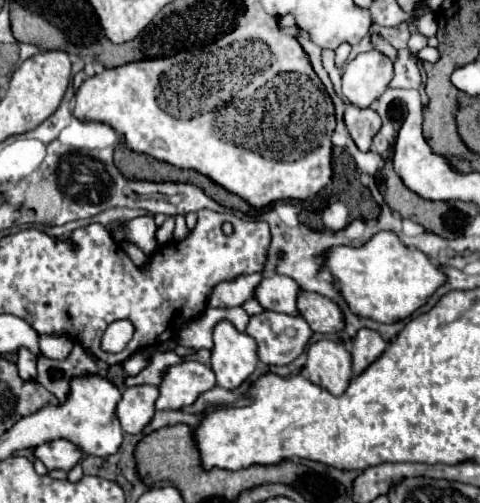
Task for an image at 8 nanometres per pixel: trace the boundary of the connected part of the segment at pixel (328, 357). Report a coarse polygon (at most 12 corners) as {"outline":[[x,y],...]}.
{"outline":[[321,339],[307,349],[303,375],[333,395],[347,389],[351,353]]}

